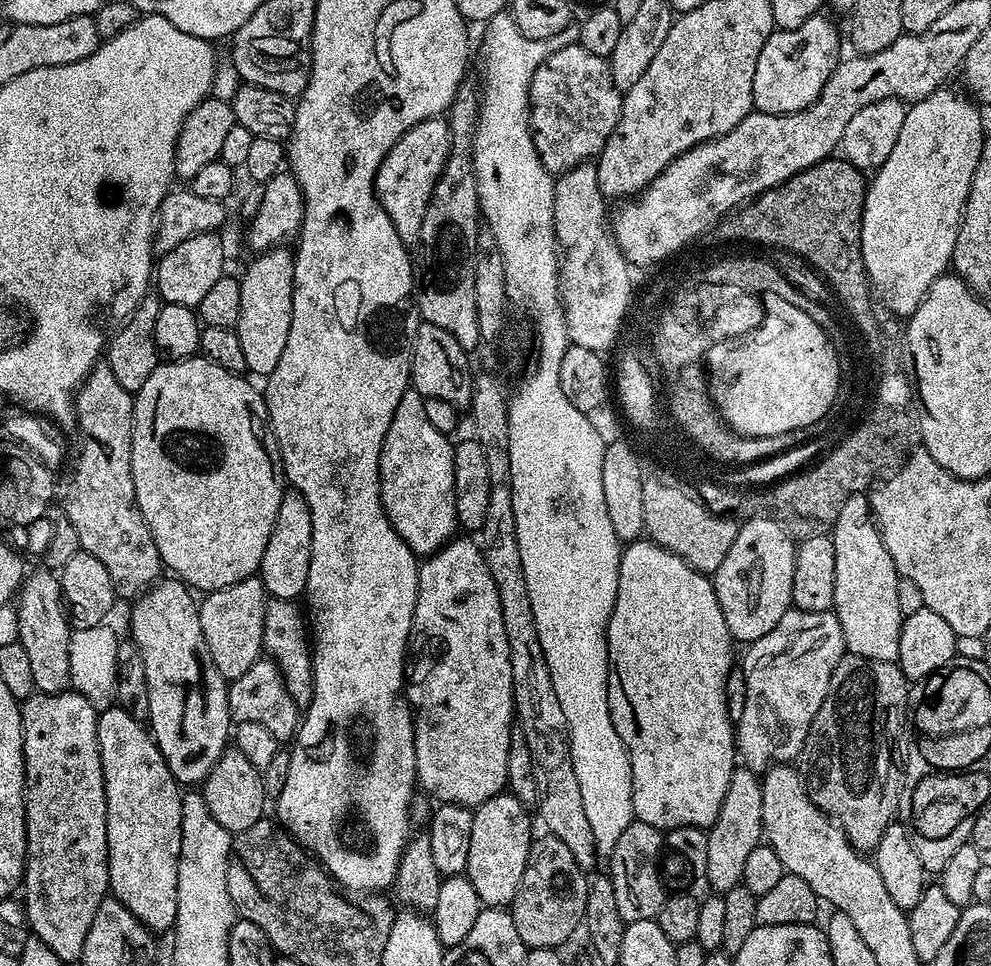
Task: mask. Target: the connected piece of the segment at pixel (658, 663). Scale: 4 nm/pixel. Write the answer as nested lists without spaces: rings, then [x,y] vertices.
[[[641,538],[633,540],[621,551],[618,566],[618,594],[614,598],[614,610],[608,623],[608,705],[614,730],[628,751],[632,771],[632,810],[635,819],[661,830],[694,826],[709,829],[722,810],[722,798],[726,798],[726,786],[730,786],[733,770],[738,767],[736,737],[733,717],[728,717],[728,675],[732,672],[732,647],[734,641],[722,618],[722,606],[718,606],[716,591],[705,573],[697,572],[678,554],[658,546],[654,541]]]

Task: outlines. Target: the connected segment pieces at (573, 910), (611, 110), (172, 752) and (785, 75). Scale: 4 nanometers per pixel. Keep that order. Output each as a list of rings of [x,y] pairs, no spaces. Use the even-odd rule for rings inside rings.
[[[551,834],[537,835],[530,846],[530,854],[526,858],[526,870],[522,874],[522,882],[518,886],[518,894],[514,894],[510,911],[514,918],[514,927],[518,929],[518,938],[522,938],[525,949],[555,948],[563,949],[563,944],[581,927],[586,910],[586,894],[589,877],[574,862],[574,854],[570,854],[562,838]]]
[[[579,42],[551,52],[538,66],[538,70],[534,70],[528,91],[528,125],[532,128],[532,141],[542,166],[546,166],[550,173],[559,174],[599,157],[602,146],[606,146],[606,138],[620,117],[621,103],[621,89],[612,81],[612,71],[605,57],[590,54],[590,50],[583,48]]]
[[[161,578],[131,605],[130,639],[138,646],[142,662],[146,662],[146,682],[150,690],[150,710],[146,724],[170,774],[181,786],[203,785],[210,770],[230,744],[228,684],[210,658],[202,634],[198,600],[191,595],[195,596],[183,580]]]
[[[824,14],[806,18],[797,28],[773,30],[762,46],[762,54],[758,54],[758,66],[754,66],[753,109],[786,114],[810,106],[822,94],[822,86],[826,86],[841,59],[840,36]]]

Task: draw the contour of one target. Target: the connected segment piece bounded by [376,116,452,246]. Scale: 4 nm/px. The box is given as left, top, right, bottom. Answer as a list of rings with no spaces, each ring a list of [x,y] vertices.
[[[435,116],[422,120],[390,150],[390,154],[382,162],[376,175],[376,196],[380,205],[390,214],[390,222],[394,222],[394,230],[398,230],[398,238],[402,238],[405,246],[416,246],[422,234],[422,218],[426,218],[426,206],[430,206],[430,198],[438,178],[452,152],[452,132],[444,116]]]

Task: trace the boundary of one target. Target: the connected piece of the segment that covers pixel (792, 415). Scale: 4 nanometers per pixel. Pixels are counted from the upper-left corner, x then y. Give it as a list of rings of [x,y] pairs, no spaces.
[[[776,292],[765,293],[764,318],[752,332],[732,339],[718,341],[708,347],[706,375],[708,393],[721,418],[727,418],[752,435],[784,438],[788,431],[811,429],[827,417],[839,388],[839,360],[830,338],[802,310]]]

